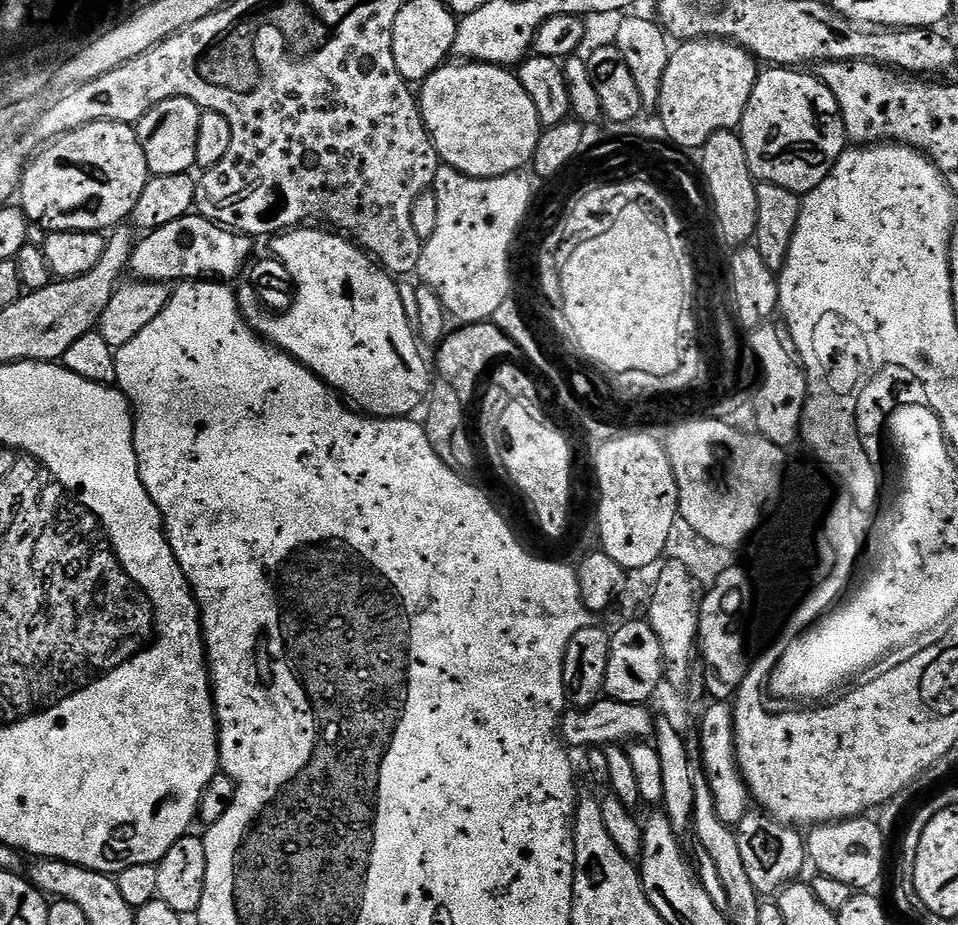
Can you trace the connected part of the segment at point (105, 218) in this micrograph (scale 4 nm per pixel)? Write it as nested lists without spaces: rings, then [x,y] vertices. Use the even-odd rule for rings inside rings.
[[[94,122],[93,124],[87,124],[82,126],[78,130],[68,132],[64,136],[60,136],[58,139],[51,141],[47,145],[48,148],[41,154],[37,160],[29,159],[27,161],[24,177],[20,179],[20,190],[18,193],[19,207],[23,208],[26,215],[28,215],[29,221],[33,225],[41,224],[44,227],[45,233],[50,232],[99,232],[103,233],[104,228],[107,230],[115,229],[117,226],[123,225],[125,221],[131,217],[134,210],[134,202],[138,202],[139,196],[142,195],[142,190],[146,186],[146,182],[149,180],[150,173],[146,166],[146,154],[142,154],[142,146],[138,142],[136,137],[135,127],[131,124],[123,124],[122,122]]]

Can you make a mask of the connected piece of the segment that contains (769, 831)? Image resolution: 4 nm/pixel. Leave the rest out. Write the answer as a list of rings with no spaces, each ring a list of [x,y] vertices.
[[[750,810],[744,815],[742,822],[735,825],[734,831],[738,838],[742,862],[746,866],[746,875],[761,897],[775,897],[781,888],[801,879],[800,871],[804,864],[806,868],[809,863],[808,850],[805,837],[799,836],[795,827],[775,820],[763,810]]]

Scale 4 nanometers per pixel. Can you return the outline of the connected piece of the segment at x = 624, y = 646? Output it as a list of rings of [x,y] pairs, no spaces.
[[[647,619],[628,620],[612,632],[610,663],[606,665],[604,690],[607,699],[631,704],[647,705],[648,699],[659,690],[664,680],[664,655],[658,634],[648,625]]]

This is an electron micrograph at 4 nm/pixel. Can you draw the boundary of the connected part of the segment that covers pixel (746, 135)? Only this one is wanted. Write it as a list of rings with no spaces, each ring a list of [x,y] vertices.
[[[772,66],[767,70],[761,71],[756,78],[756,85],[754,90],[750,94],[750,102],[746,102],[746,110],[742,114],[740,119],[740,127],[738,129],[738,135],[742,146],[746,150],[746,162],[750,166],[753,177],[757,181],[763,182],[765,184],[773,184],[774,186],[782,186],[786,190],[797,194],[807,194],[813,192],[815,188],[819,186],[824,179],[830,174],[830,170],[838,162],[838,158],[846,150],[846,133],[844,131],[844,119],[840,113],[840,107],[838,102],[834,98],[834,94],[830,94],[828,87],[820,81],[820,77],[815,74],[809,74],[807,76],[807,71],[797,70],[792,66]]]

